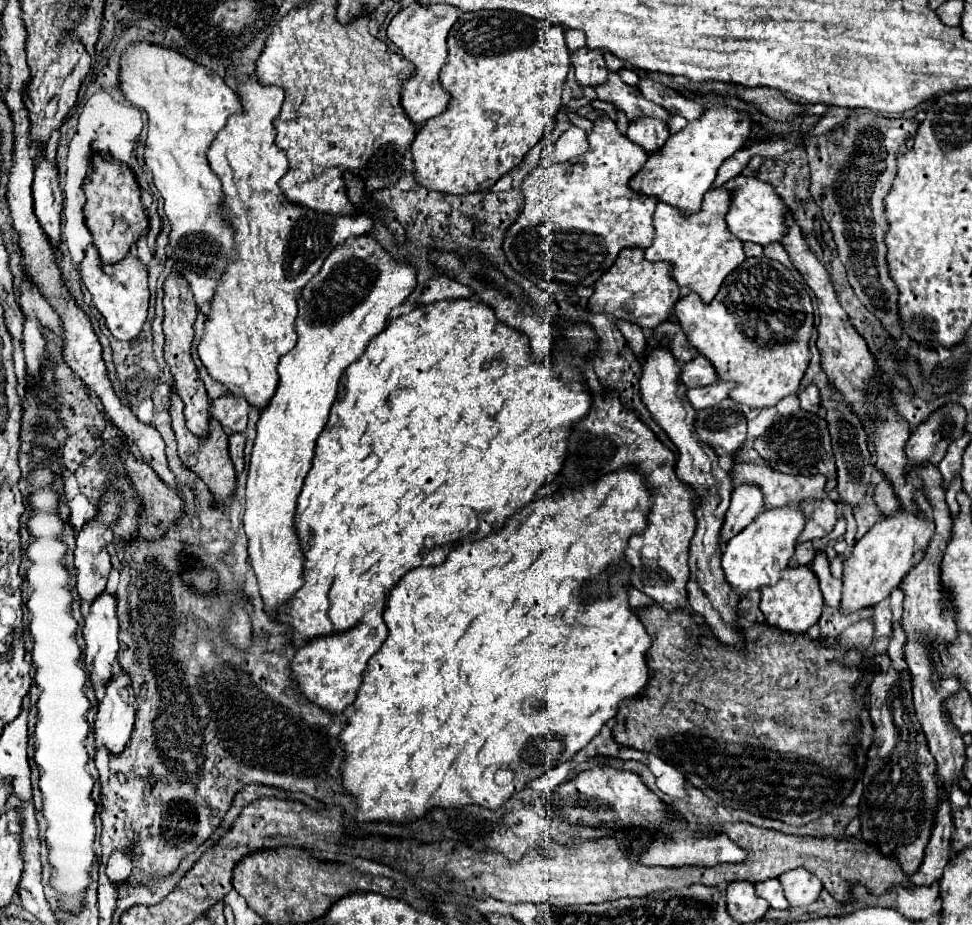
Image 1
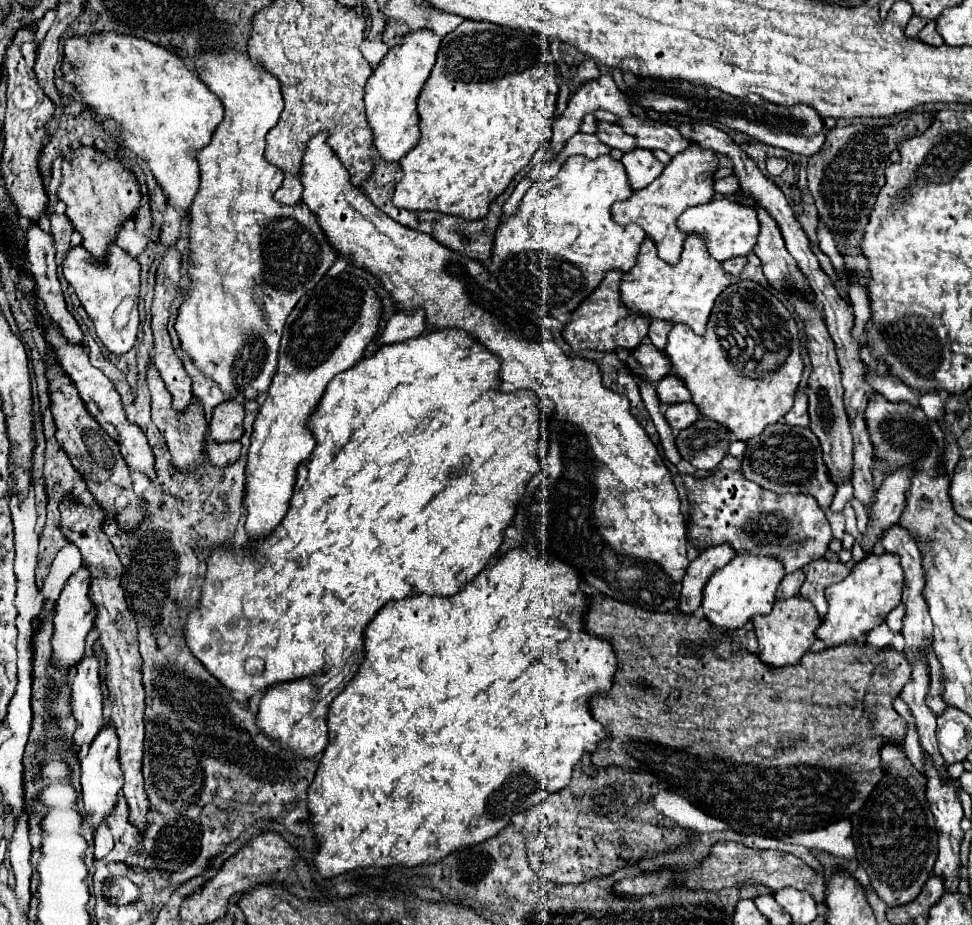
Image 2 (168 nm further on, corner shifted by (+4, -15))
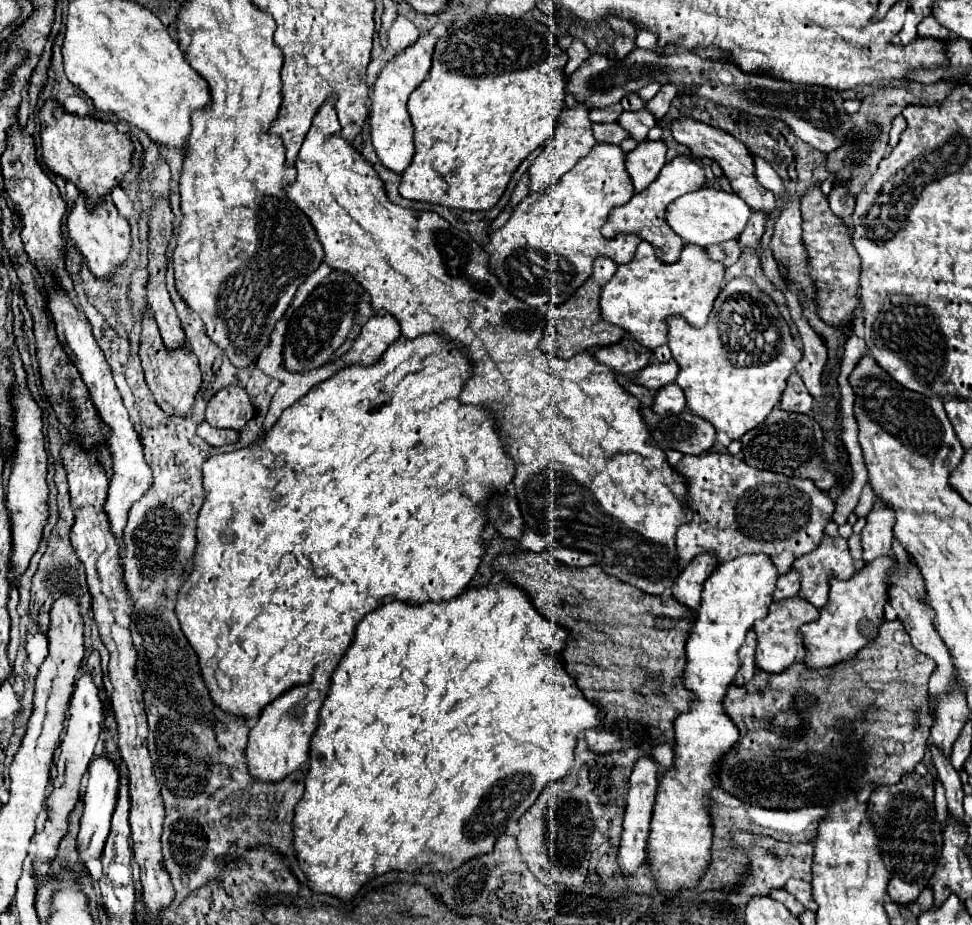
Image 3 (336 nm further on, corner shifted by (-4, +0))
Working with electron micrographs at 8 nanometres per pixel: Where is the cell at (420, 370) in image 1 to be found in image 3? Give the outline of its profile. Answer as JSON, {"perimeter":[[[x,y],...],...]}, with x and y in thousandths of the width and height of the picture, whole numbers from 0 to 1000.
{"perimeter":[[[449,360],[430,364],[428,369],[412,364],[395,379],[393,388],[387,395],[354,397],[340,410],[321,418],[311,431],[307,431],[286,451],[278,466],[265,472],[259,481],[239,490],[218,492],[208,501],[208,522],[212,537],[204,557],[204,589],[198,602],[198,619],[187,630],[181,648],[181,665],[187,684],[204,708],[206,730],[216,747],[220,762],[243,775],[264,777],[263,784],[257,788],[255,805],[251,812],[253,827],[259,840],[267,844],[290,844],[317,823],[319,797],[325,790],[327,769],[335,754],[340,732],[346,717],[362,695],[364,680],[374,667],[374,663],[381,663],[391,654],[399,654],[403,650],[416,650],[420,654],[459,650],[473,643],[488,624],[498,600],[498,585],[494,578],[500,568],[500,557],[496,546],[506,531],[519,529],[527,520],[527,498],[519,494],[519,481],[514,481],[514,472],[508,468],[510,449],[496,440],[477,440],[471,436],[471,427],[479,408],[484,408],[484,390],[469,371]]]}

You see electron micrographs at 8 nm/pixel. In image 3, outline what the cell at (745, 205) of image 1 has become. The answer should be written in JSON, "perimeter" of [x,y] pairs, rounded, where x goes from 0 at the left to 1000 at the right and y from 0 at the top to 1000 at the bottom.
{"perimeter":[[[722,202],[718,206],[706,209],[698,213],[695,217],[691,217],[685,224],[685,241],[706,265],[712,263],[712,265],[724,267],[724,265],[735,265],[735,263],[743,263],[749,258],[757,258],[767,245],[772,228],[774,226],[757,209]]]}

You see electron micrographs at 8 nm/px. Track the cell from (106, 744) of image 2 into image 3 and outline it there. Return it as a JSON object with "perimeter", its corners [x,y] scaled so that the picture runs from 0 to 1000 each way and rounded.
{"perimeter":[[[109,816],[97,821],[95,827],[91,829],[86,877],[84,877],[84,883],[82,883],[82,901],[80,901],[80,907],[78,907],[84,933],[91,933],[93,929],[99,929],[107,918],[107,909],[113,901],[113,883],[117,879],[117,872],[119,872],[119,849],[121,849],[119,827],[115,827],[115,823],[111,823]]]}

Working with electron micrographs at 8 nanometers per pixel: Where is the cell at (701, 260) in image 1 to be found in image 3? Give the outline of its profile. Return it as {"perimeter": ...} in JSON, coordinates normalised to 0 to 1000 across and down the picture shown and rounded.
{"perimeter":[[[660,261],[652,280],[644,286],[636,286],[632,299],[619,310],[617,343],[623,349],[642,356],[644,362],[658,371],[665,379],[673,379],[685,373],[685,343],[698,341],[712,354],[726,351],[733,328],[741,317],[743,302],[745,286],[728,282],[722,267],[706,265],[698,284],[683,286],[673,276],[671,265]]]}

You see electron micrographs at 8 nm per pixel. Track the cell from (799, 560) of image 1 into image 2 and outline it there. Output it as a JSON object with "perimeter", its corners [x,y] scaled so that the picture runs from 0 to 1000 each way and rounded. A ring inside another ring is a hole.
{"perimeter":[[[819,616],[815,621],[809,621],[800,636],[800,649],[792,664],[782,664],[776,668],[776,681],[780,690],[780,709],[790,720],[811,720],[823,716],[827,705],[833,703],[833,698],[840,694],[840,679],[846,675],[840,657],[835,657],[835,651],[827,649],[827,644],[821,642],[823,634],[827,629],[827,616]],[[821,642],[821,644],[819,644]]]}

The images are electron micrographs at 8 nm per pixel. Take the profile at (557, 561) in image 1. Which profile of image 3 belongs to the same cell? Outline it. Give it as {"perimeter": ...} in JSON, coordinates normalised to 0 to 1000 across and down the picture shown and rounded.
{"perimeter":[[[519,628],[510,635],[481,637],[463,650],[426,656],[407,650],[379,663],[366,678],[364,693],[340,732],[340,745],[319,803],[319,825],[313,842],[315,857],[305,868],[302,877],[302,920],[309,939],[317,948],[317,959],[323,965],[337,965],[358,976],[377,952],[399,942],[461,946],[479,931],[504,922],[510,907],[521,898],[521,892],[533,888],[564,846],[578,842],[584,836],[591,825],[593,795],[615,784],[613,764],[601,756],[597,745],[593,745],[593,736],[580,725],[578,715],[572,715],[562,706],[580,702],[582,689],[578,678],[568,676],[568,671],[556,667],[556,663],[543,654],[543,645],[539,645],[535,637],[519,632]]]}

